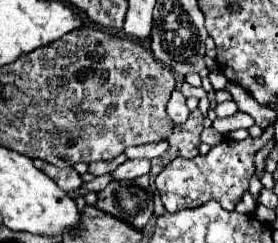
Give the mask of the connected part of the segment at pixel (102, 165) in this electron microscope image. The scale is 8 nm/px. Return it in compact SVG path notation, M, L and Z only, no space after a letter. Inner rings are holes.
M122 153L111 162L93 162L90 163L90 169L88 169L88 171L94 173L94 175L106 175L106 173L112 173L112 171L126 161L126 159L126 155Z

